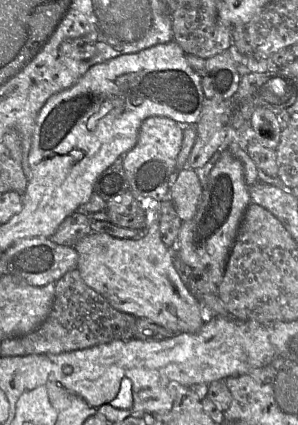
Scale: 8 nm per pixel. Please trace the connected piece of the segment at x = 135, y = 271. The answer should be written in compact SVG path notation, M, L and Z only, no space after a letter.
M157 203L146 205L146 229L137 238L119 239L92 232L79 240L73 246L78 253L76 269L83 281L115 309L147 319L173 334L196 333L213 315L177 273L172 250L161 239Z

